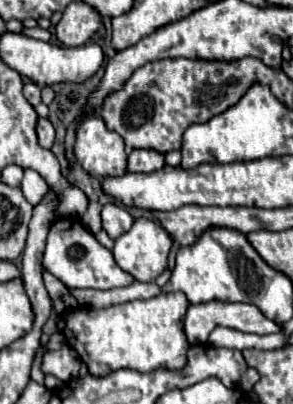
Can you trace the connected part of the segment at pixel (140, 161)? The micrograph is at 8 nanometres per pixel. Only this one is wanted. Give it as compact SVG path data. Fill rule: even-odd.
M134 149L128 155L128 171L130 173L150 173L164 167L164 155L152 149Z

